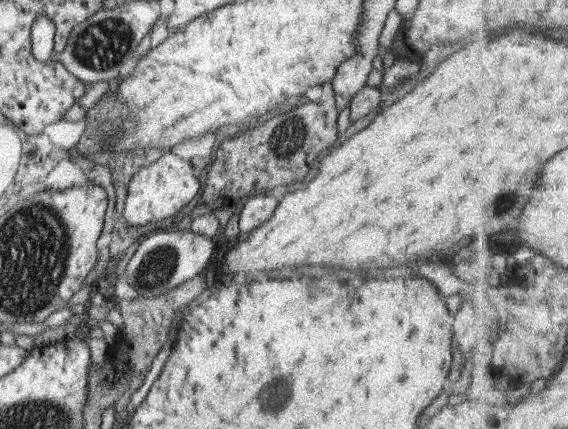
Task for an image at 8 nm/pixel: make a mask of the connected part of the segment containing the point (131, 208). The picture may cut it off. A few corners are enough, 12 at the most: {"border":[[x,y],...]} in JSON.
{"border":[[167,152],[132,172],[132,226],[180,218],[200,192],[192,163]]}

